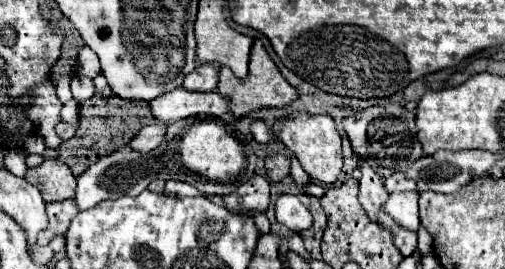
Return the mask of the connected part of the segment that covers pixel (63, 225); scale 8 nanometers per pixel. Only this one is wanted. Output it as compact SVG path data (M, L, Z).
M73 199L67 201L59 201L59 203L47 203L47 215L49 215L49 225L45 229L45 233L41 233L41 237L37 237L39 245L47 245L53 237L57 235L65 235L69 229L71 219L77 215L77 207Z

